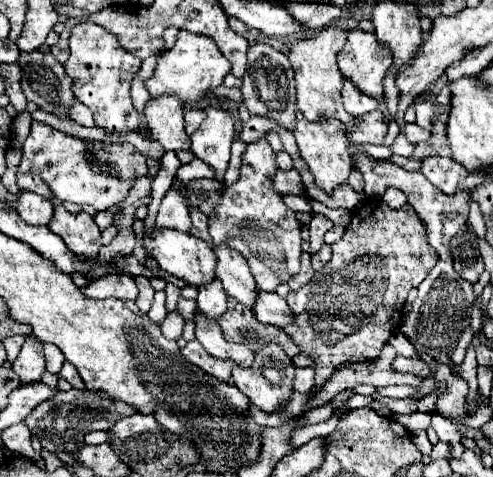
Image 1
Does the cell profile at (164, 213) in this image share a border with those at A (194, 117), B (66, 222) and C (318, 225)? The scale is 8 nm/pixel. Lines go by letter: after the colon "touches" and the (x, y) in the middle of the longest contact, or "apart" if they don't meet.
A: apart
B: apart
C: apart

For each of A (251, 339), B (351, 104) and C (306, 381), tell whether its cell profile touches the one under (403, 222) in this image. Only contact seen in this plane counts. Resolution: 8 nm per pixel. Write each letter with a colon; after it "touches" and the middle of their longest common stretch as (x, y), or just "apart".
A: touches (291, 339)
B: apart
C: touches (313, 379)

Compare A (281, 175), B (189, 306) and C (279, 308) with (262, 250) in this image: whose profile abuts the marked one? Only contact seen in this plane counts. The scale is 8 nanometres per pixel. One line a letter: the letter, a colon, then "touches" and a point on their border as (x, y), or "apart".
A: touches (272, 183)
B: apart
C: touches (266, 291)

